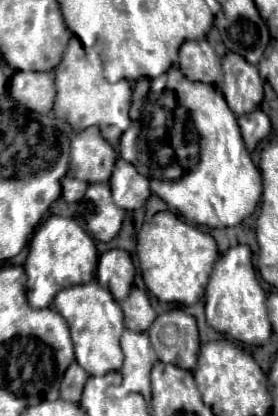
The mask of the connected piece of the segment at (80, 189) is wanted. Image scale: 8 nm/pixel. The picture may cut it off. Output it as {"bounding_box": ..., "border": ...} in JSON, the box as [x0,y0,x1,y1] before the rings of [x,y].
{"bounding_box":[62,177,86,201],"border":[[[64,177],[62,179],[62,197],[66,201],[80,201],[86,193],[86,183],[80,183],[80,179],[74,177]]]}

